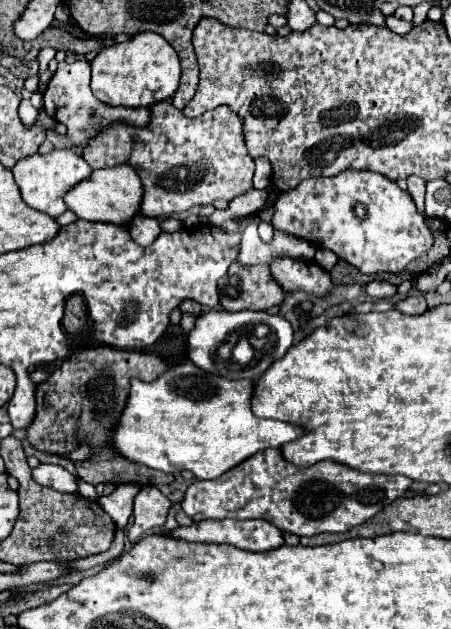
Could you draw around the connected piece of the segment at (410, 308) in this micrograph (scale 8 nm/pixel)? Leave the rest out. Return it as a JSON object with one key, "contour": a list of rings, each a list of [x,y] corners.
{"contour":[[[408,296],[408,298],[400,300],[396,304],[396,308],[404,314],[422,314],[422,312],[428,310],[428,304],[426,304],[424,296]]]}

